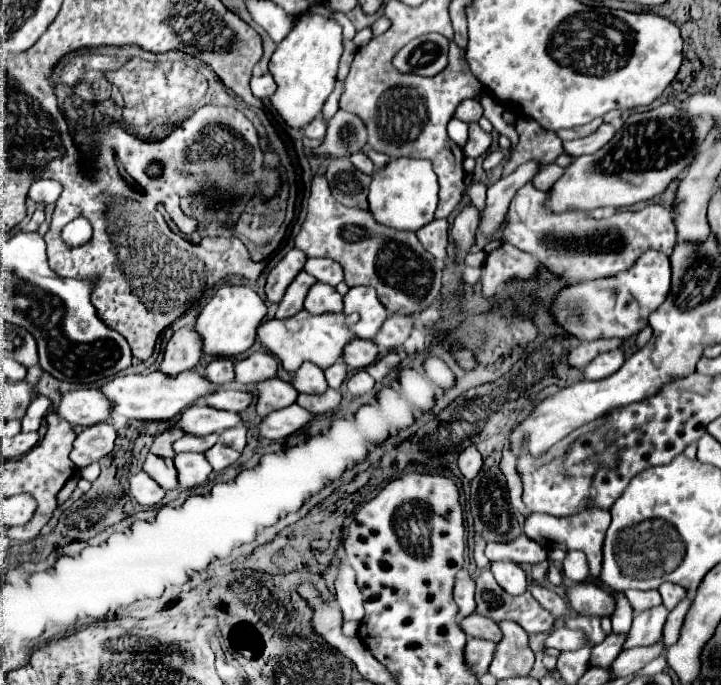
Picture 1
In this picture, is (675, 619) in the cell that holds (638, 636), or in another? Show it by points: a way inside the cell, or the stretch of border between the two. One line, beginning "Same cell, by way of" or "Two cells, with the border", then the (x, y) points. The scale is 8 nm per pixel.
Two cells, with the border (662, 641), (664, 625), (667, 621), (669, 611)

